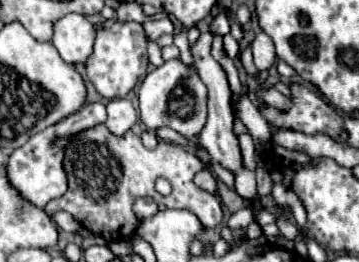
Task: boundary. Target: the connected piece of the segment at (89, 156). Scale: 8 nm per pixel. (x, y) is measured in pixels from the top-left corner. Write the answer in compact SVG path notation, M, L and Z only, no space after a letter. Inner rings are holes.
M101 123L69 137L63 169L69 179L69 189L63 197L45 205L47 215L67 211L85 229L107 241L125 241L137 229L139 221L131 209L137 195L149 195L157 203L171 209L187 209L199 217L203 227L217 227L223 221L221 201L193 183L193 177L203 169L203 163L177 143L167 143L161 139L155 149L145 149L141 137L137 137L133 131L117 137ZM157 177L167 177L171 181L173 191L169 197L163 197L155 191Z

